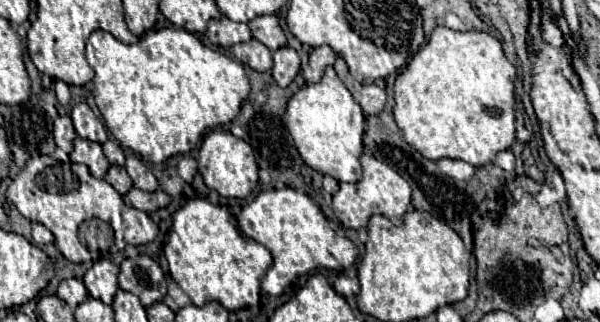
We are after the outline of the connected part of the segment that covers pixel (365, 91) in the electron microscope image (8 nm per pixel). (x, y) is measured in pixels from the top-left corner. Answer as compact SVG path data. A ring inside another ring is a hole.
M336 58L334 62L334 70L338 72L338 76L342 78L342 82L346 84L346 88L352 92L354 100L362 106L362 110L366 114L380 114L384 110L384 104L386 104L386 92L384 88L372 84L372 86L366 86L366 84L360 84L354 80L354 76L350 74L346 62L342 58Z

